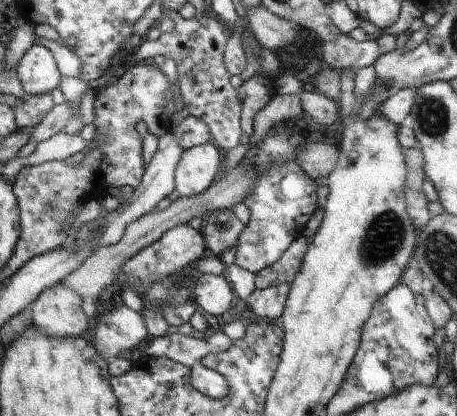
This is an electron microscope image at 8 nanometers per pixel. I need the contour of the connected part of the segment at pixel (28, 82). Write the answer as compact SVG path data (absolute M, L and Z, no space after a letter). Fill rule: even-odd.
M36 44L22 56L16 72L25 96L51 93L54 88L58 88L62 78L54 54L48 48Z

